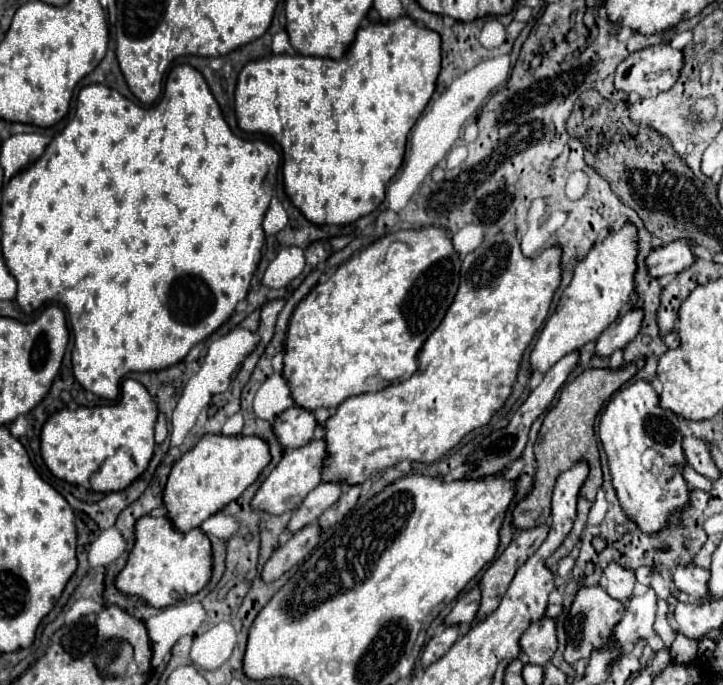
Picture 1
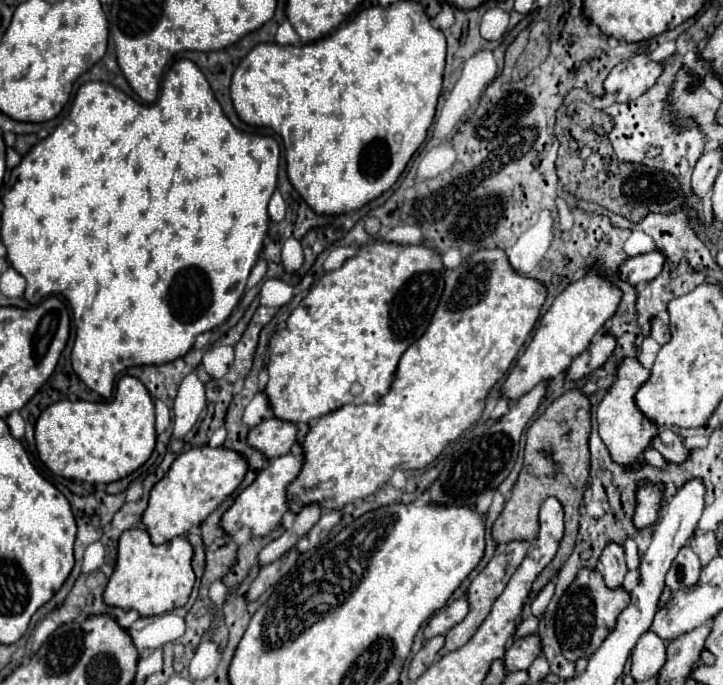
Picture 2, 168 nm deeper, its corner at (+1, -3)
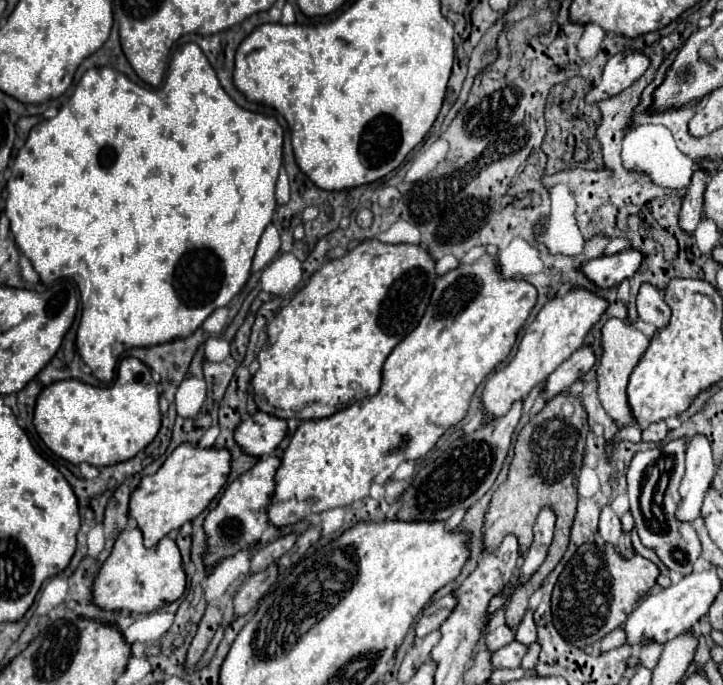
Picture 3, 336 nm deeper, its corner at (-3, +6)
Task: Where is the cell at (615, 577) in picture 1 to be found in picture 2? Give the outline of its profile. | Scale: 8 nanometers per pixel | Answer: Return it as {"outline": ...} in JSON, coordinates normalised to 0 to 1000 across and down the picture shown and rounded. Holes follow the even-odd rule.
{"outline":[[[841,793],[830,810],[830,819],[833,819],[833,828],[835,828],[835,845],[838,845],[838,854],[844,857],[855,857],[860,854],[860,845],[869,834],[866,828],[866,819],[863,819],[863,801],[860,796],[855,793]]]}

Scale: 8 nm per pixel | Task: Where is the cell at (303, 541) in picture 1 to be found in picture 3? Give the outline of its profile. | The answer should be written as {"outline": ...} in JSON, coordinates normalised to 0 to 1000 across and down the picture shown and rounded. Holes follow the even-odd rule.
{"outline":[[[382,820],[373,823],[362,835],[346,838],[324,870],[324,899],[337,899],[346,888],[351,888],[371,864],[371,858],[379,853],[382,841],[385,841],[385,823]]]}

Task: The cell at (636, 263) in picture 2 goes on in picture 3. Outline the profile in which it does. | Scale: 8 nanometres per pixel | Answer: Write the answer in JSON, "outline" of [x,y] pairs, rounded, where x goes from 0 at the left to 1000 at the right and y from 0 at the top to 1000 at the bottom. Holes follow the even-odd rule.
{"outline":[[[880,362],[855,368],[849,374],[833,374],[824,380],[813,380],[805,388],[805,397],[830,420],[844,420],[849,415],[858,415],[860,409],[877,403],[877,397],[885,391],[891,374]]]}

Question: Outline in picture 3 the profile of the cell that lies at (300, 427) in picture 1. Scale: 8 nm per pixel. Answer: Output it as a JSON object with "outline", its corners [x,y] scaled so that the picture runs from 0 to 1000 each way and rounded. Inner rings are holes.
{"outline":[[[354,601],[343,607],[324,631],[332,654],[346,666],[376,663],[398,634],[398,616],[368,601]]]}

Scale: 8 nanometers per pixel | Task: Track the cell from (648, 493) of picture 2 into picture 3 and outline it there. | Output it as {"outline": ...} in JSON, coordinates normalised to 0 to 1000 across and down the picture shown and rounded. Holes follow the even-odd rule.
{"outline":[[[946,642],[924,645],[916,654],[891,657],[877,663],[874,677],[869,683],[869,727],[871,727],[871,747],[880,759],[880,774],[893,800],[902,800],[913,818],[929,832],[943,841],[957,835],[960,820],[968,812],[968,788],[952,762],[938,762],[932,747],[941,733],[938,707],[946,695]]]}

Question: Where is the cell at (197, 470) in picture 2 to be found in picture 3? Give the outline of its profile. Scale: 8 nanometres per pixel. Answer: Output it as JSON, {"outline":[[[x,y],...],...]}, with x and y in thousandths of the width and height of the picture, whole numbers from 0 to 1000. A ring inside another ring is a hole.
{"outline":[[[254,645],[230,669],[216,692],[199,695],[194,709],[180,724],[180,756],[191,762],[202,800],[210,800],[221,785],[279,750],[310,712],[315,692],[318,660],[313,660],[313,654],[274,654]]]}

